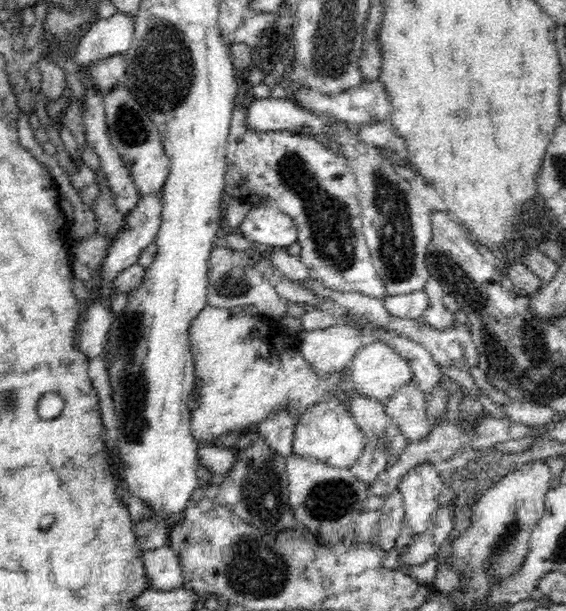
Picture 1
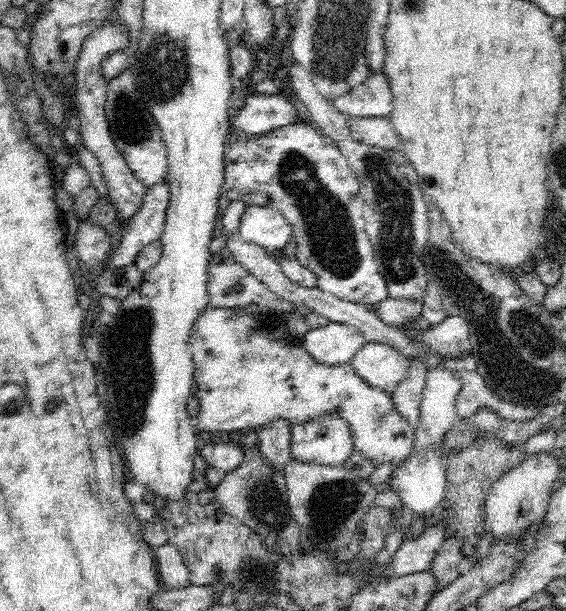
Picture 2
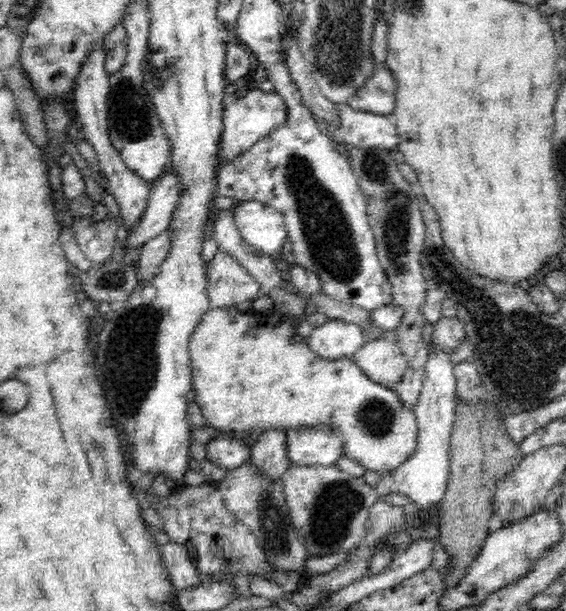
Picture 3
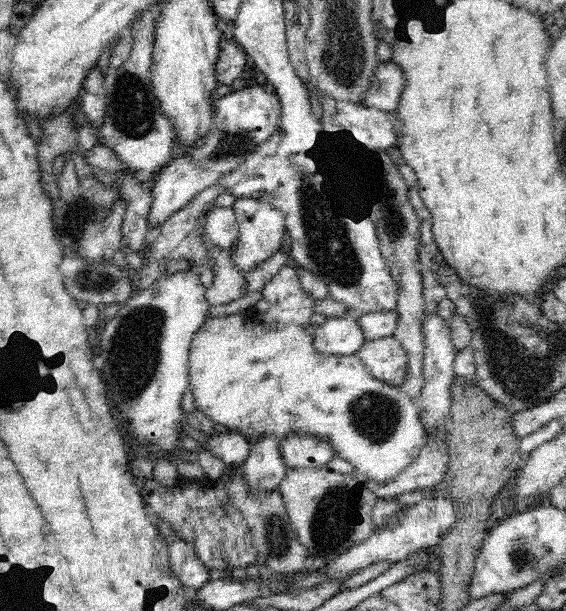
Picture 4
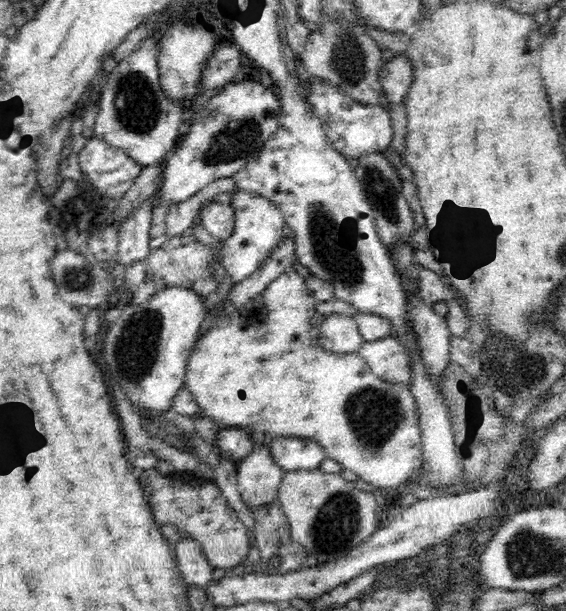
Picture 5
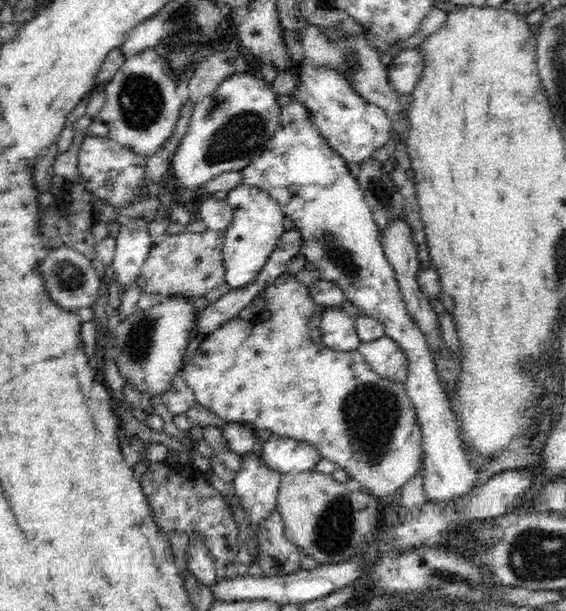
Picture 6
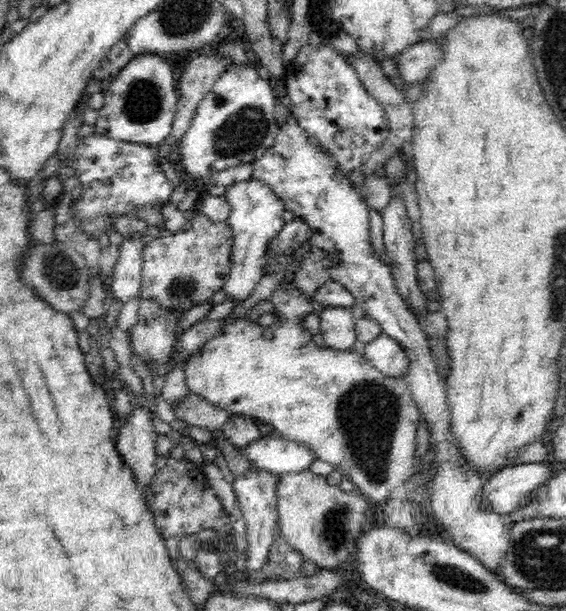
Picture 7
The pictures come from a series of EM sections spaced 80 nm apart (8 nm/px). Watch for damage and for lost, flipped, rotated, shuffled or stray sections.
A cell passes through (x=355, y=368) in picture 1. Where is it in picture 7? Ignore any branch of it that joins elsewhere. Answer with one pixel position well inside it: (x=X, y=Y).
(x=388, y=356)

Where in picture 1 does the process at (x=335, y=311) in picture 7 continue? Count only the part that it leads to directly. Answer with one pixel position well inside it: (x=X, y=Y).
(x=329, y=351)

